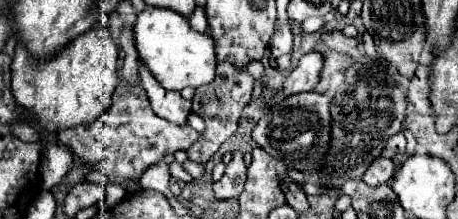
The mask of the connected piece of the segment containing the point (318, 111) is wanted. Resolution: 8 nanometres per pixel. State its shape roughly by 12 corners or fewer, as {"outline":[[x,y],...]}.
{"outline":[[291,95],[251,137],[297,171],[327,153],[331,101]]}

